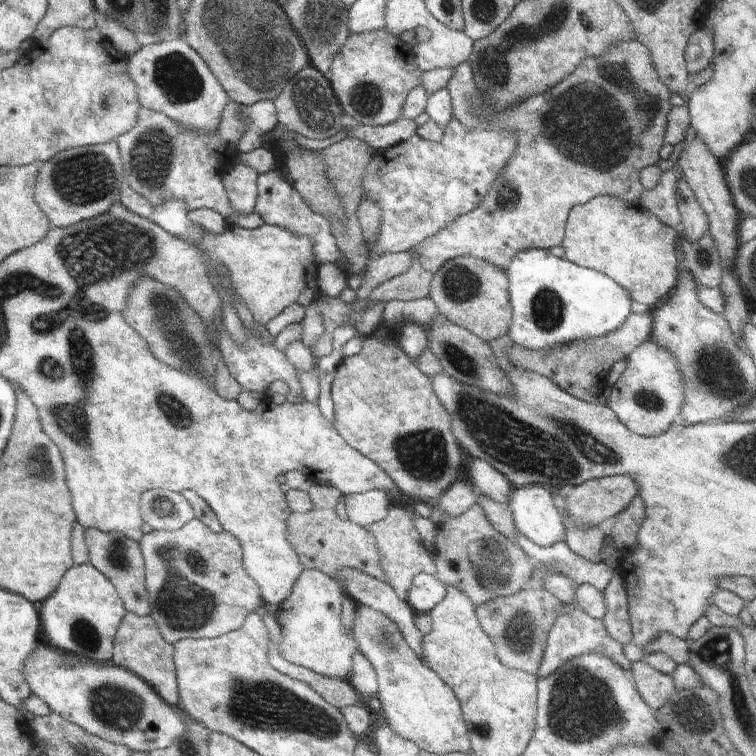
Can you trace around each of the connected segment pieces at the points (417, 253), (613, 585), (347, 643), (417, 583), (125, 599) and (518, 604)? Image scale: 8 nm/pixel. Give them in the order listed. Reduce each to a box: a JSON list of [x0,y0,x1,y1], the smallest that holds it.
[[346,42,685,317],[602,570,633,646],[277,569,358,678],[407,573,446,613],[84,529,150,616],[475,589,562,675]]

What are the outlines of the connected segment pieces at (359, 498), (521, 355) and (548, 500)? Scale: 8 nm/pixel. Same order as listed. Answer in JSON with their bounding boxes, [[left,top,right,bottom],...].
[[344,491,391,527],[504,309,652,404],[508,485,566,546]]

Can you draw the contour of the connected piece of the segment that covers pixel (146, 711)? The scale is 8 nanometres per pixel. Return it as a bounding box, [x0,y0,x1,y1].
[24,643,186,753]

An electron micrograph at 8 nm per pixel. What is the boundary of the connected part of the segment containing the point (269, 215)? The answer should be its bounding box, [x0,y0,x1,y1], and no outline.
[253,170,345,267]

